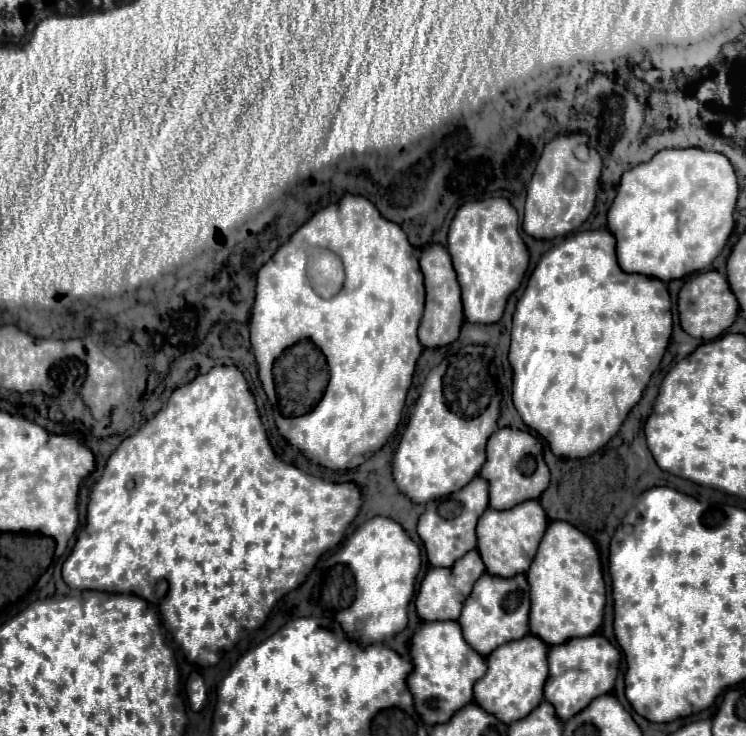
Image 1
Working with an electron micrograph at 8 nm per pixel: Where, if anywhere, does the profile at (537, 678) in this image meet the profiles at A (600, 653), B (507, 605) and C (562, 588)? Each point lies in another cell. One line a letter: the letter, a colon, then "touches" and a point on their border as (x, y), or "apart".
A: touches (548, 674)
B: touches (507, 642)
C: touches (540, 638)

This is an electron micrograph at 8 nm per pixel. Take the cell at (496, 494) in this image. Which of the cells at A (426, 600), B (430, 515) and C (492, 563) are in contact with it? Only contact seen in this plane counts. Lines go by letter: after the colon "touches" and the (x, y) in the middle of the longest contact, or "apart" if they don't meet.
A: apart
B: touches (488, 487)
C: touches (513, 505)

